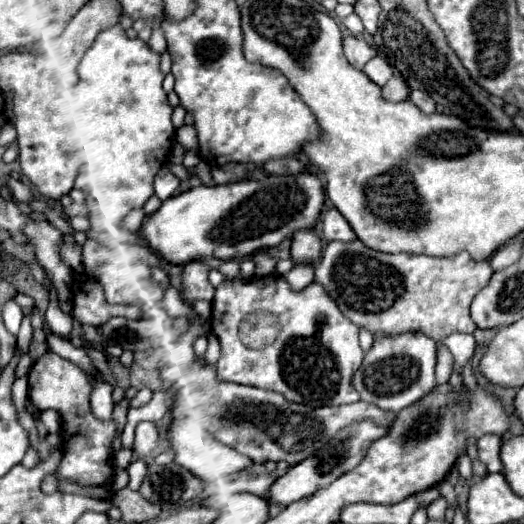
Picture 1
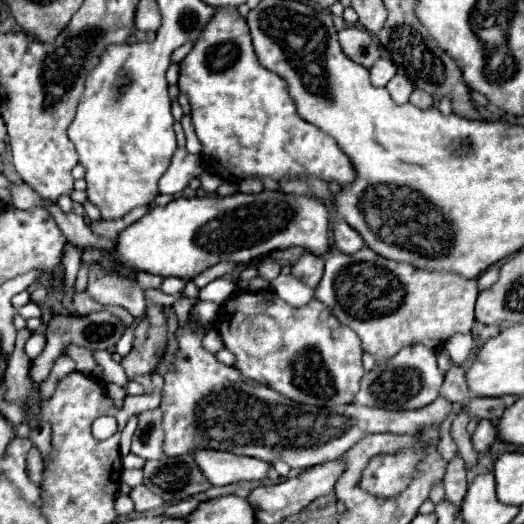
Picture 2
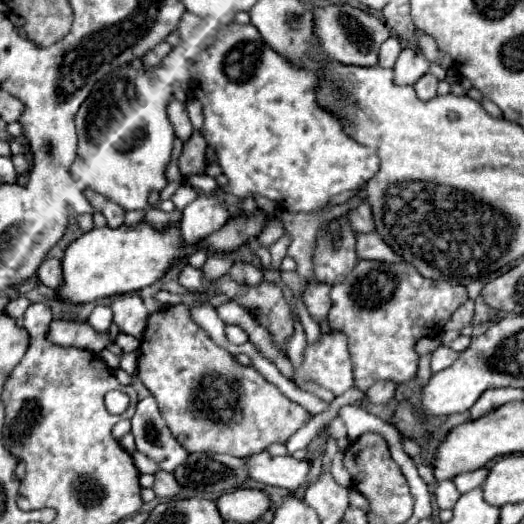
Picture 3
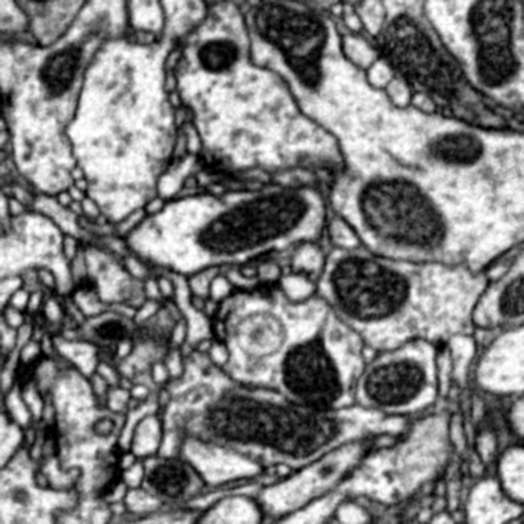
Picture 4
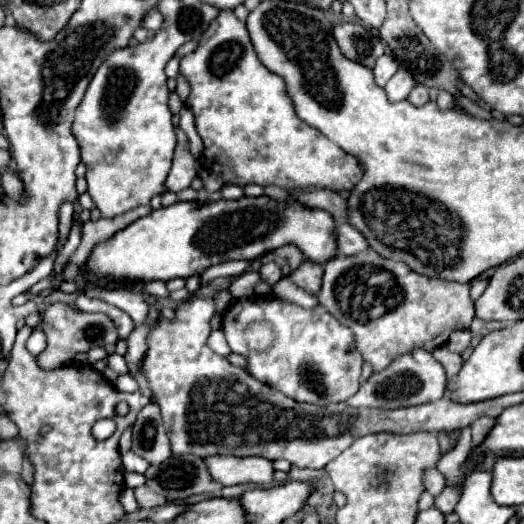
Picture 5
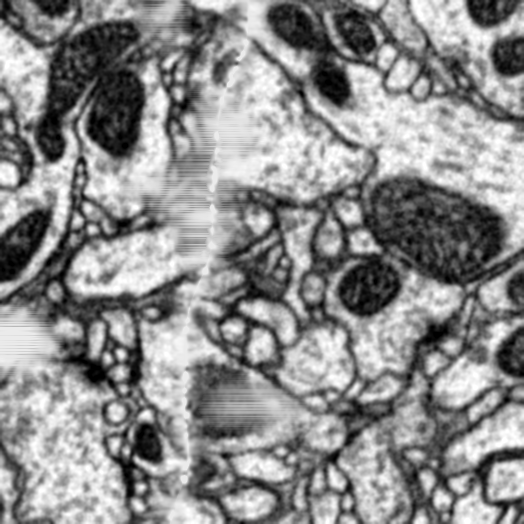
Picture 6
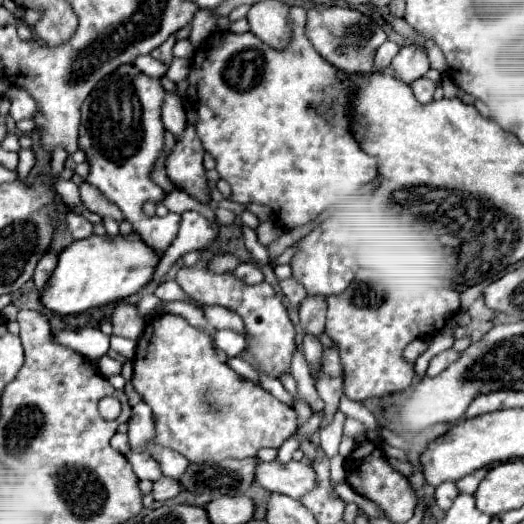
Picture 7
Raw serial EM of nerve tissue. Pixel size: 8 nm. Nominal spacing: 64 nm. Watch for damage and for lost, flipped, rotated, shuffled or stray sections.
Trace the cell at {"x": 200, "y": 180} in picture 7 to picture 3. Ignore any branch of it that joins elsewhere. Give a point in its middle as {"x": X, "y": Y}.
{"x": 192, "y": 162}

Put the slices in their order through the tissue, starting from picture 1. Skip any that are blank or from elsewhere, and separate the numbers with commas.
1, 4, 2, 5, 6, 3, 7

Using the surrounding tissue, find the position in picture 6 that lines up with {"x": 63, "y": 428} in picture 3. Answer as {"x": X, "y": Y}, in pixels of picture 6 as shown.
{"x": 58, "y": 439}

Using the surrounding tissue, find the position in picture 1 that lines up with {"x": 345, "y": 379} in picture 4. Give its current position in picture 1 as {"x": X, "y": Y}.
{"x": 343, "y": 374}

